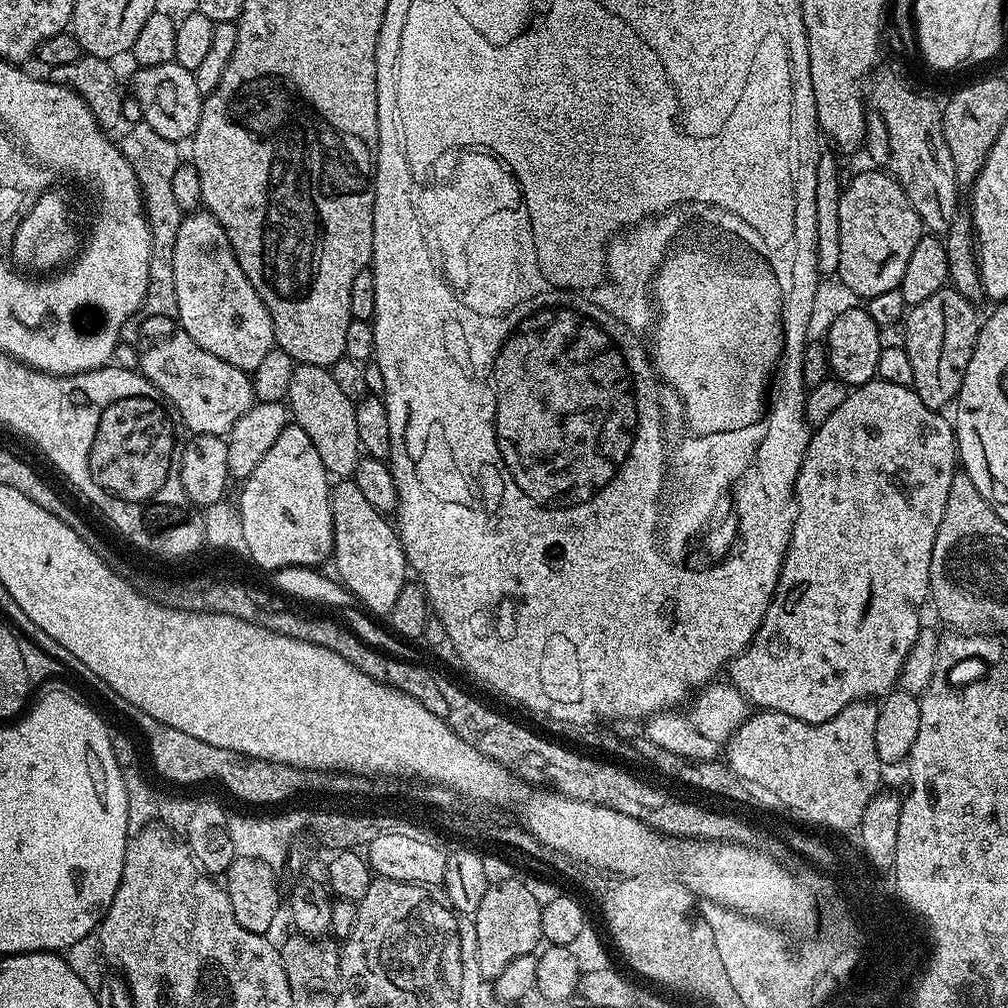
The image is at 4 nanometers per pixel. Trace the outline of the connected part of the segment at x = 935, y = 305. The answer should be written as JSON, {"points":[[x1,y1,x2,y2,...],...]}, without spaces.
{"points":[[945,286,938,290,938,294,930,294,926,302,918,302,907,309,902,321,902,347,906,354,910,354,914,370,911,387,915,388,918,398,922,398,926,406,944,410,960,393,962,378,966,374,966,366,970,366,970,354,974,354,982,323,982,316,976,313,976,307,973,301,958,294,955,288]]}

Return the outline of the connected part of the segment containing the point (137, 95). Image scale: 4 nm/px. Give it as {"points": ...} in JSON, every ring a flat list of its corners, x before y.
{"points":[[178,63,137,67,132,76,131,95,138,102,142,120,150,124,155,133,175,142,187,141,198,130,198,122,204,105,195,72]]}

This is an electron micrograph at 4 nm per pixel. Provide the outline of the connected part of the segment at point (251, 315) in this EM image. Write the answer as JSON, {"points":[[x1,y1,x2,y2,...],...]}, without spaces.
{"points":[[206,210,190,212,183,217,174,243,173,268,175,293,178,296,176,320,179,327,187,336,194,338,202,350,210,350,214,358,222,358,222,362,230,362,230,366,238,366,243,372,251,374,275,345,272,316,255,292,250,278,242,274,242,266,238,266,230,238,226,238,226,230,218,218]]}

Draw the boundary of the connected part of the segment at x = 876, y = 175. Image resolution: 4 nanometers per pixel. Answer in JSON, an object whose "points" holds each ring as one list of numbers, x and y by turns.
{"points":[[860,172,843,185,838,202,838,238,842,246,838,279,859,296,871,298,900,287,902,274,922,235,910,198,887,172]]}

